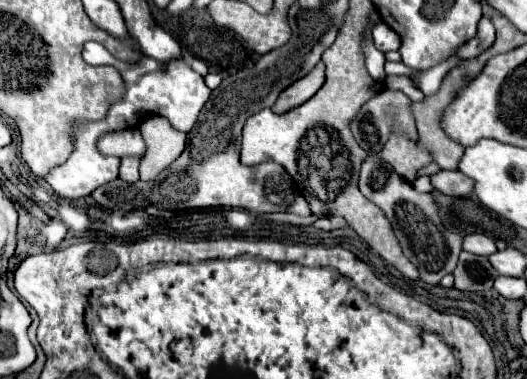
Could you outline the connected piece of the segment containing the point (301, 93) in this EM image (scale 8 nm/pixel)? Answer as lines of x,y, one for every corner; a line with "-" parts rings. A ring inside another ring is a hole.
319,62
313,68
313,72
309,72
305,78
297,80
295,84
291,84
289,88
285,88
281,92
281,96
273,104
273,112
283,114
289,108
297,108
297,106
305,104
309,98
313,98
317,94
317,90
323,86
323,82
325,82
325,64

